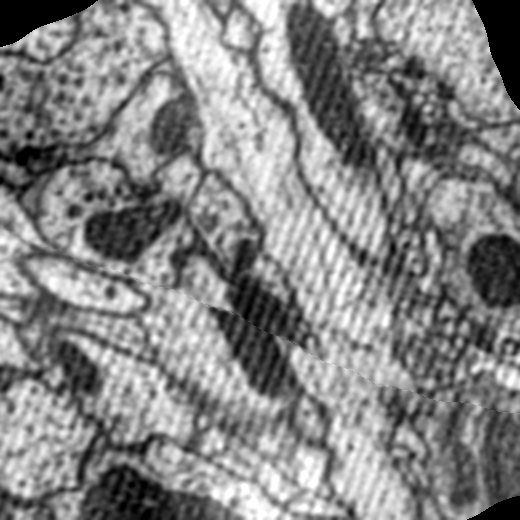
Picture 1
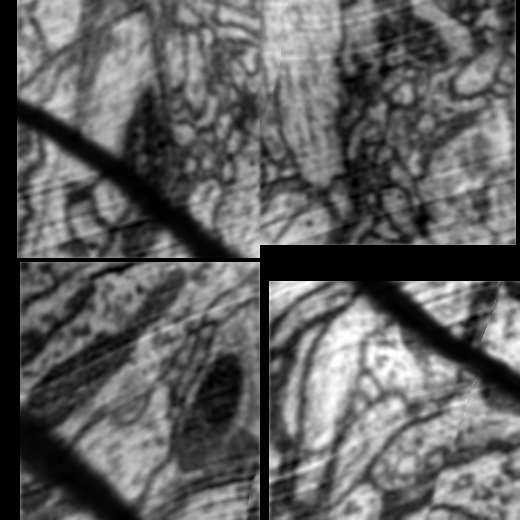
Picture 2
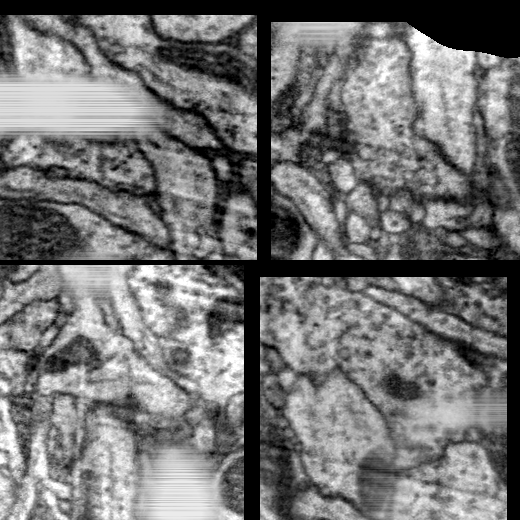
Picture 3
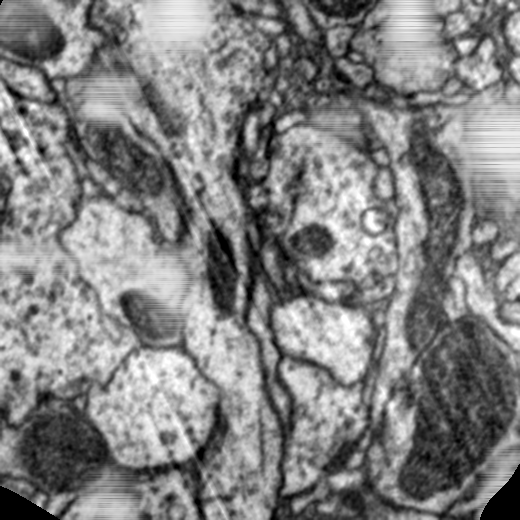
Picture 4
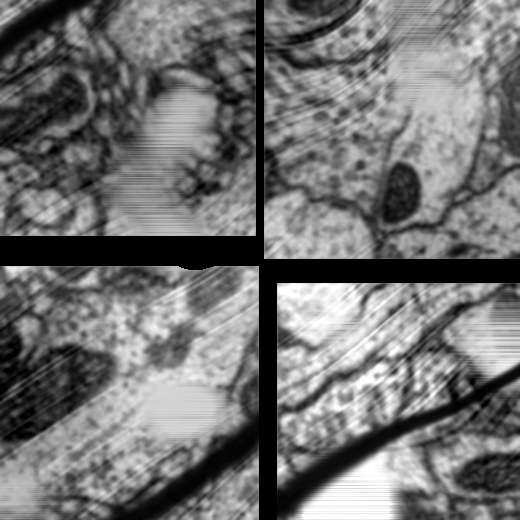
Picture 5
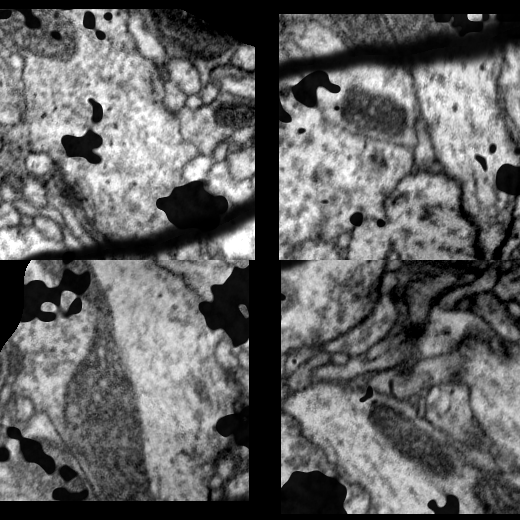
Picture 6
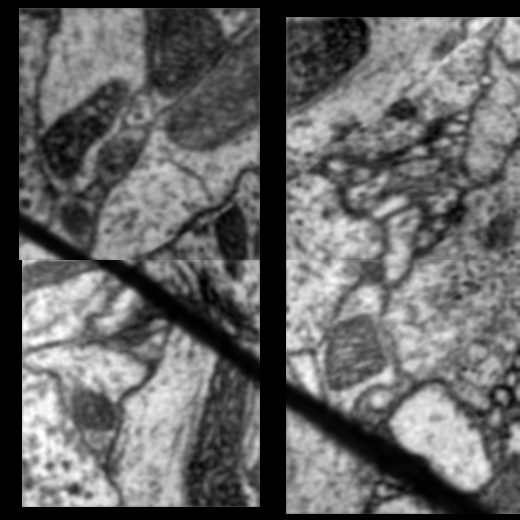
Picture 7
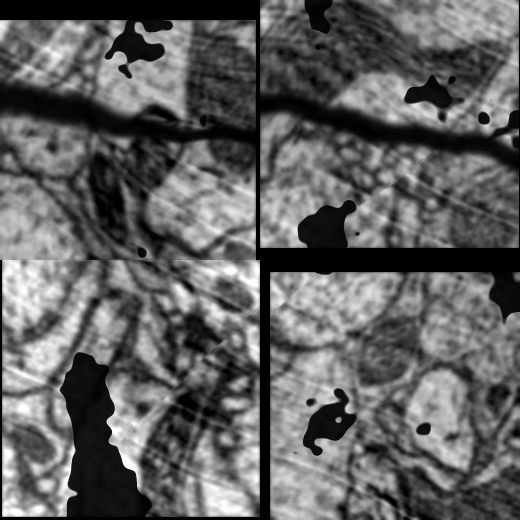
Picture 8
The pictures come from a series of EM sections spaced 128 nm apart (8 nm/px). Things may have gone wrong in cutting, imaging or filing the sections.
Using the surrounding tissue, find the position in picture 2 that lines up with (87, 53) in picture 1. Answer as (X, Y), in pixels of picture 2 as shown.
(493, 486)

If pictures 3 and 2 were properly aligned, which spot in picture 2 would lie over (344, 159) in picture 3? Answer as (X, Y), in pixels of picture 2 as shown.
(402, 74)

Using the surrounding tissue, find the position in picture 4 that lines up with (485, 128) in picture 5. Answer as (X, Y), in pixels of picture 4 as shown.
(114, 201)

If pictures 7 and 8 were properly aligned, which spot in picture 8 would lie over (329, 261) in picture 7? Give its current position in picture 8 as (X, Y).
(368, 235)

